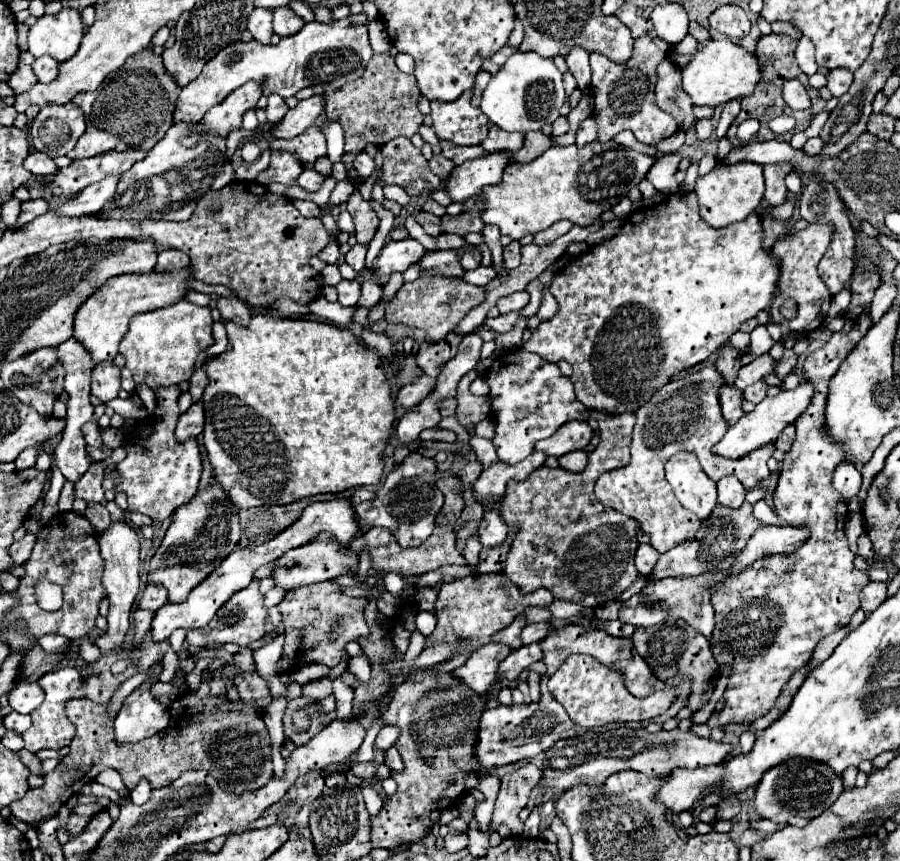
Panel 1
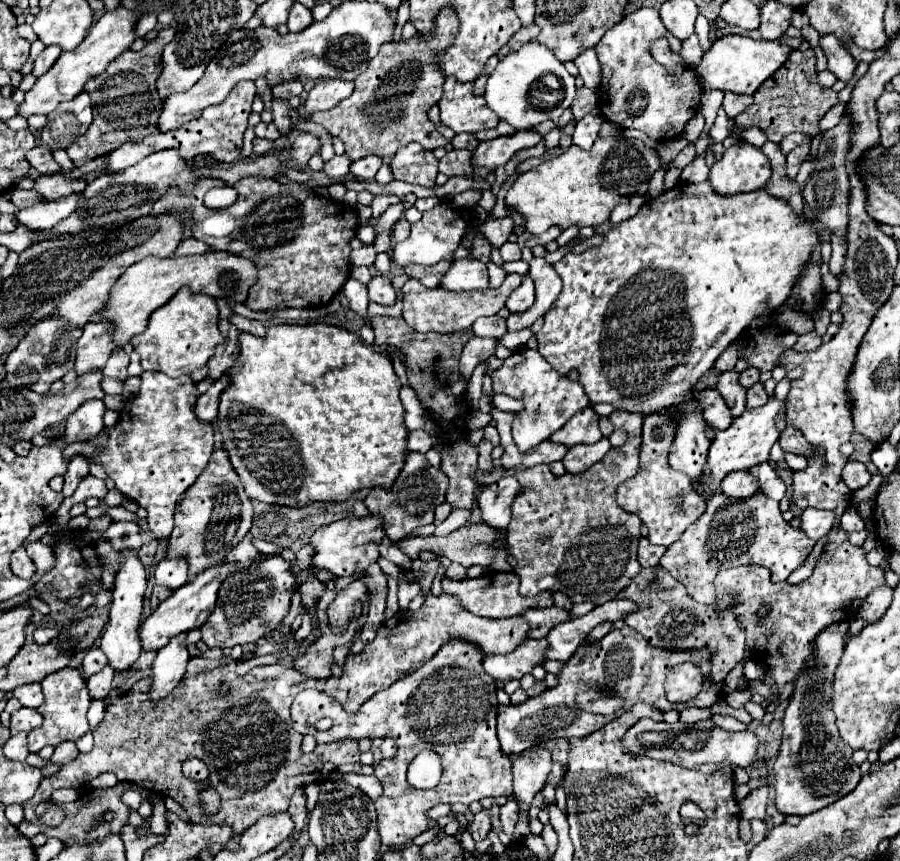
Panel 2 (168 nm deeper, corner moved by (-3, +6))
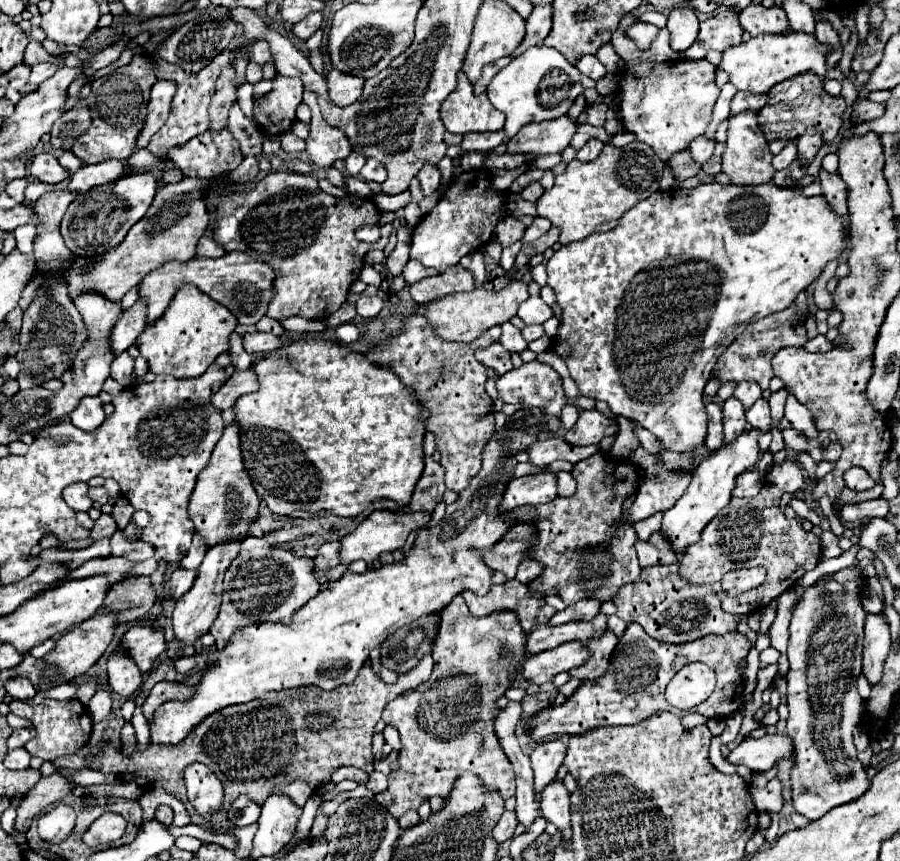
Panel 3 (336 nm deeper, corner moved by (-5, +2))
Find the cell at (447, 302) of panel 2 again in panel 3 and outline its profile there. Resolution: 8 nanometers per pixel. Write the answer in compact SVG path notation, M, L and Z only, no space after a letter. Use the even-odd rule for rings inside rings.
M509 280L507 286L499 292L489 292L485 288L475 288L471 292L463 294L449 294L439 296L437 300L431 300L429 304L417 304L415 312L425 316L431 324L433 332L437 332L441 338L451 342L471 342L475 340L483 330L491 326L499 326L507 322L511 316L517 314L519 304L527 298L527 284L523 280Z

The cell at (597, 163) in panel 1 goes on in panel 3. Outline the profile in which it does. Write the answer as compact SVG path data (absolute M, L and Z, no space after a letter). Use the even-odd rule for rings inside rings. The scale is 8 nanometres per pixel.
M639 140L621 148L605 144L597 160L571 160L567 170L555 176L553 188L545 190L543 196L535 202L537 214L551 220L553 226L561 228L561 244L583 240L593 232L607 232L631 206L659 190L663 166L665 164L657 158L653 148L641 144Z

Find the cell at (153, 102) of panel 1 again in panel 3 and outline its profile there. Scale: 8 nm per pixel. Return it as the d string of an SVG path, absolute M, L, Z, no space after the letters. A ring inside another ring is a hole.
M135 42L129 43L134 50L133 60L127 66L121 66L109 76L97 78L91 82L91 94L87 98L93 124L91 128L81 134L73 144L73 154L85 162L85 164L99 164L101 160L125 160L131 156L137 136L141 134L145 116L147 116L147 102L149 102L149 90L157 82L153 74L153 60L151 56L141 56L140 46Z

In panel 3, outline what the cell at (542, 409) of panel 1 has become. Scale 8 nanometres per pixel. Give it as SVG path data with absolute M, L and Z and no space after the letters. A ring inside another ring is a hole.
M537 360L529 364L521 364L519 368L513 368L511 372L505 372L497 378L497 392L503 402L509 404L523 404L523 406L537 406L547 416L561 416L563 406L567 404L565 390L561 386L561 376L547 364L541 364Z

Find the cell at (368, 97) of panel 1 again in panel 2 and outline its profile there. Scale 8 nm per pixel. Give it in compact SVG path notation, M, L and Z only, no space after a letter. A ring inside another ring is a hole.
M441 8L435 16L431 34L415 34L411 40L385 44L379 56L375 56L367 70L355 80L353 94L327 112L313 112L313 122L321 124L329 134L339 136L345 144L345 154L351 160L375 154L385 164L391 164L391 156L409 142L419 142L425 150L447 146L447 140L435 130L427 112L443 94L445 76L439 70L437 58L445 54L457 32L459 18L455 8Z

